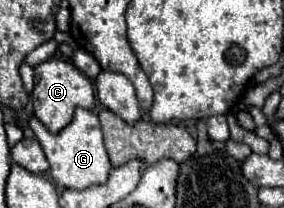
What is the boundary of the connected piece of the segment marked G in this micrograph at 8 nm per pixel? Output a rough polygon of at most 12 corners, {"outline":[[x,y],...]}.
{"outline":[[76,108],[58,134],[32,118],[52,180],[102,184],[112,168],[100,120]]}

